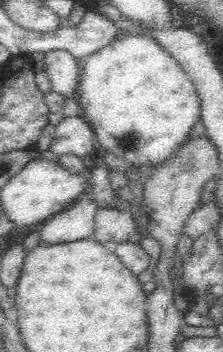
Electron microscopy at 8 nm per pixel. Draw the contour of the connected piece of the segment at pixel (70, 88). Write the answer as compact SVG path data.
M64 50L46 52L44 57L43 68L52 83L52 91L62 98L77 99L81 74L75 57Z

